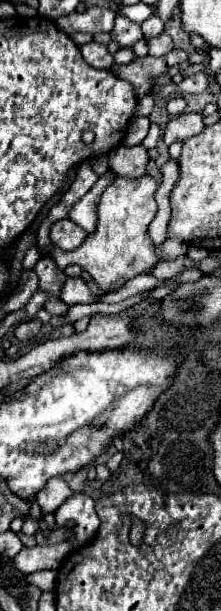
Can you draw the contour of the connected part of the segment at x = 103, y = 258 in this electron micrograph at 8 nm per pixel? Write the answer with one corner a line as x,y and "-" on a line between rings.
145,175
135,181
117,177
101,195
97,209
97,231
89,235
85,243
77,249
67,253
55,253
57,265
79,265
81,269
89,271
99,289
103,289
103,293
113,291
113,285
117,281
129,281
137,275
149,273
161,261
161,257
155,253
155,243
147,233
149,223
157,213
157,187
159,183
151,175

